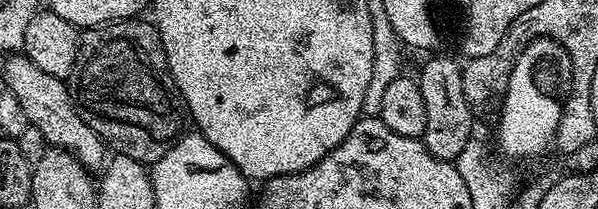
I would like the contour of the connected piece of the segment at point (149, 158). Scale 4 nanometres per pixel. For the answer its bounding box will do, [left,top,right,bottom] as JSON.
[74,18,186,164]

